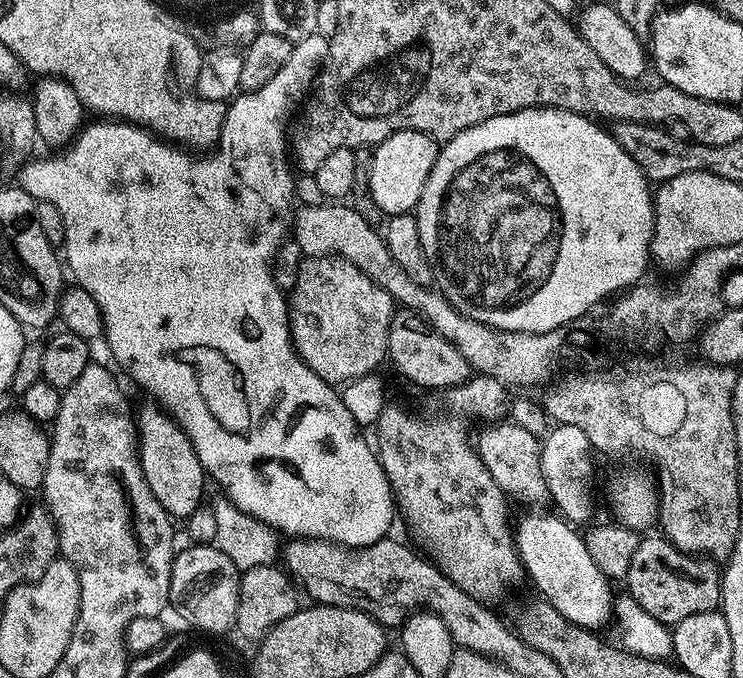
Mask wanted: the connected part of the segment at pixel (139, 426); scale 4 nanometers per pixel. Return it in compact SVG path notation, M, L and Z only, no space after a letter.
M148 402L140 413L135 413L134 431L138 437L138 459L142 474L146 478L146 486L150 486L154 498L158 498L169 517L190 517L206 500L206 473L190 438L163 407L152 402Z

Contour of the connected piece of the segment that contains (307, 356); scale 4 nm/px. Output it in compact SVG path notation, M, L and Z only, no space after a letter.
M341 258L309 259L290 292L288 323L296 352L333 386L373 375L388 354L394 319L392 296L358 266Z

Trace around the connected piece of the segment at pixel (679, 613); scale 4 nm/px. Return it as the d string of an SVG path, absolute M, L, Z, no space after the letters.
M645 535L630 562L626 577L627 595L658 622L675 626L690 614L715 612L722 604L722 568L717 561L703 555L693 555L675 548L663 535Z

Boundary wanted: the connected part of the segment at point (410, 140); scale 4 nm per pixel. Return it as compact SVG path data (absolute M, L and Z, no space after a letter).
M414 130L392 132L390 138L375 145L372 169L368 172L367 191L370 193L370 199L385 217L403 216L415 209L422 190L430 178L430 170L436 161L437 151L437 141Z

